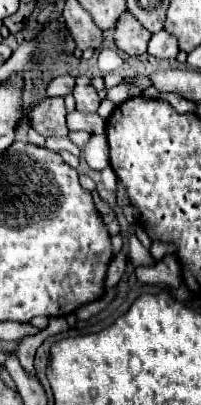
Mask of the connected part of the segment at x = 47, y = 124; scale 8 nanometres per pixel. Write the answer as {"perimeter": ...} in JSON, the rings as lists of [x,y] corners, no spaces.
{"perimeter":[[[45,98],[43,102],[35,104],[29,112],[29,124],[43,134],[45,138],[49,136],[67,136],[67,124],[65,124],[65,102],[63,98]]]}

